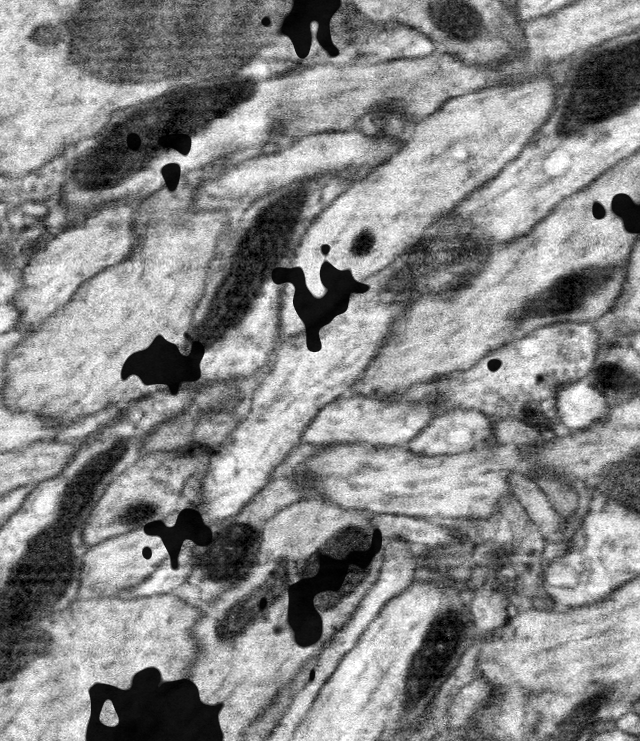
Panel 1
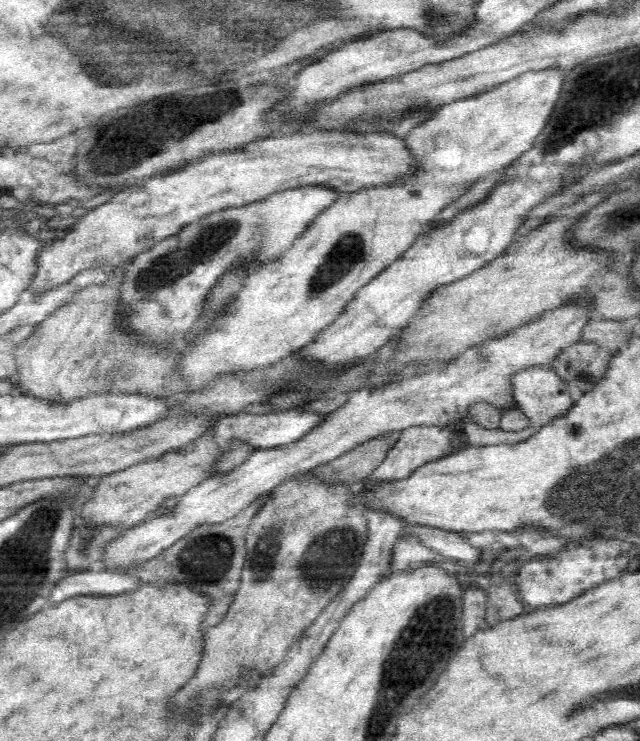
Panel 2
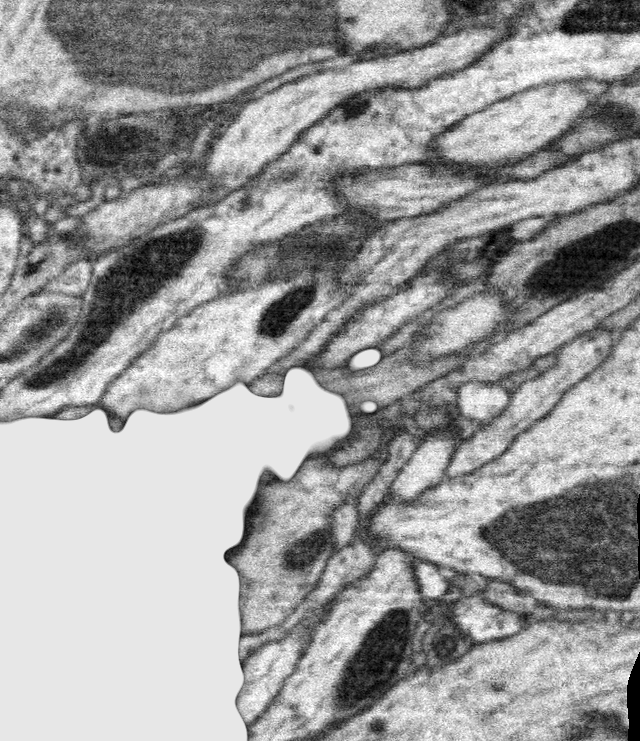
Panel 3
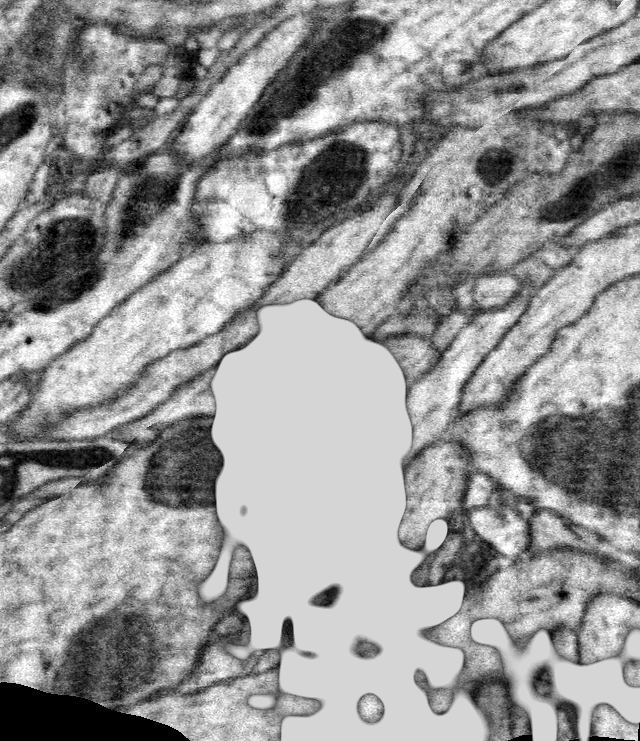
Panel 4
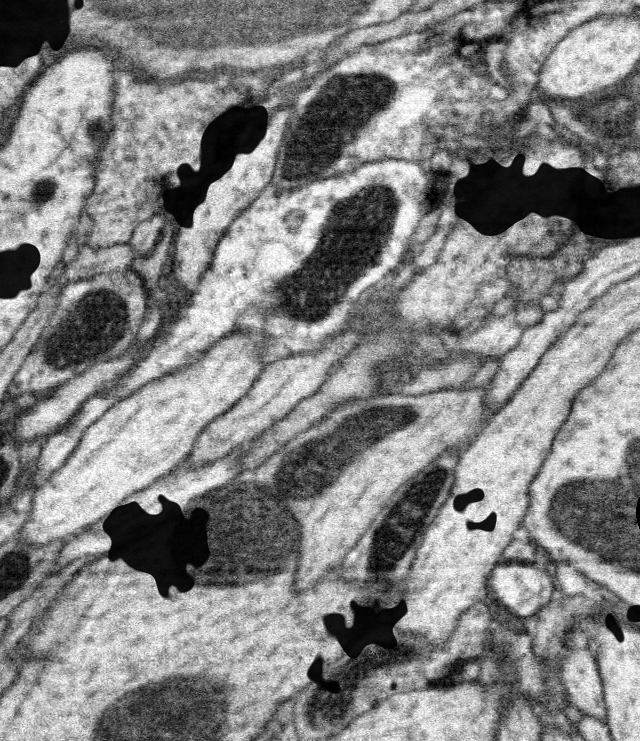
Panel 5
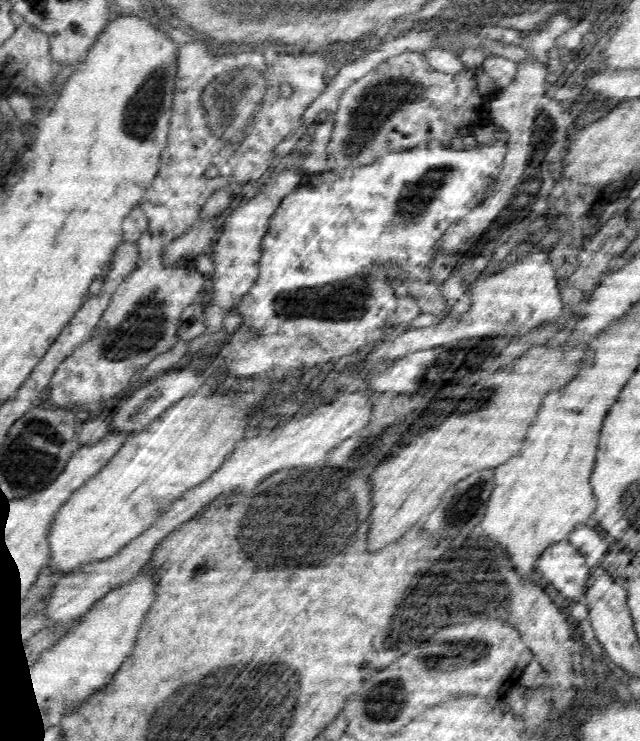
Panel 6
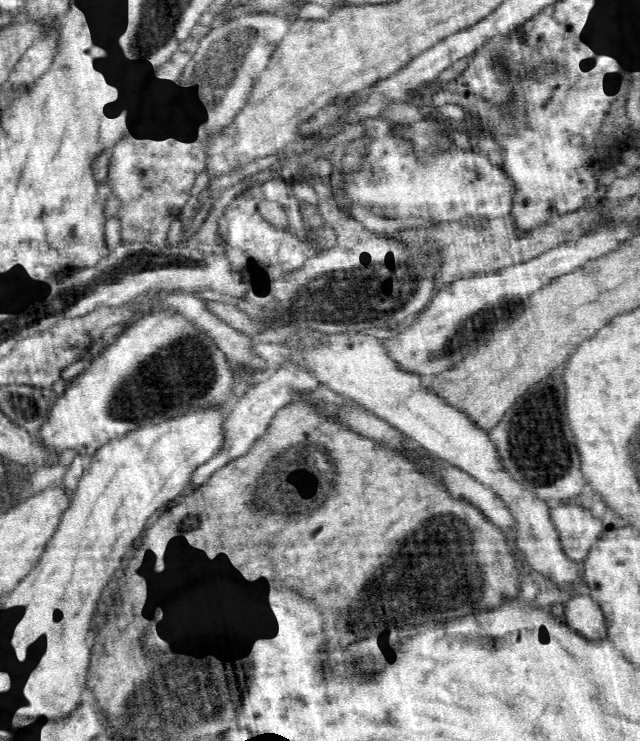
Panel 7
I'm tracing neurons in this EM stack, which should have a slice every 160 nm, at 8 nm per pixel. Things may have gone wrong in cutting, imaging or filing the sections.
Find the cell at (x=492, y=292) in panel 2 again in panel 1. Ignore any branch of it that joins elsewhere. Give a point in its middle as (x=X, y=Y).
(x=569, y=268)

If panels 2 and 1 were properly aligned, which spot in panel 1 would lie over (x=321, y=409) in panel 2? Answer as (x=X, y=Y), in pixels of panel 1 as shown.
(x=342, y=404)

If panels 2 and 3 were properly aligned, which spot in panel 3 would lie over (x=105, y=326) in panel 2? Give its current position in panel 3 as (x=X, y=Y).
(x=68, y=332)

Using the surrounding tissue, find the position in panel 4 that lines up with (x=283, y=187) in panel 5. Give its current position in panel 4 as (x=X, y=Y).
(x=263, y=127)

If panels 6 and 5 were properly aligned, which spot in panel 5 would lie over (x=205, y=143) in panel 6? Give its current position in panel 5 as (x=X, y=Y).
(x=160, y=147)

